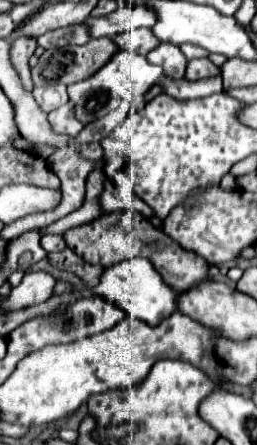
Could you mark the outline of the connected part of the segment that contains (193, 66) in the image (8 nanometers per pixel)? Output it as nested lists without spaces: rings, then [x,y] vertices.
[[[192,59],[188,61],[188,69],[186,69],[186,79],[188,81],[198,81],[198,79],[208,79],[208,77],[216,77],[220,71],[218,67],[210,61],[210,59]]]

